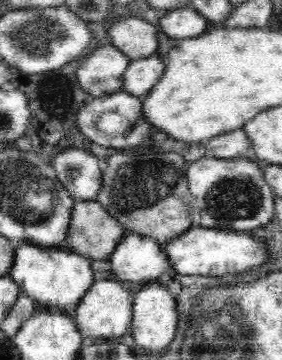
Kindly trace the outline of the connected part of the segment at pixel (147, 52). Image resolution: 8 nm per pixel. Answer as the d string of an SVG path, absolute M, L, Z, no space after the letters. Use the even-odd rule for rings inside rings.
M126 18L116 22L108 34L125 56L134 61L153 56L158 50L158 34L150 22L140 18Z

